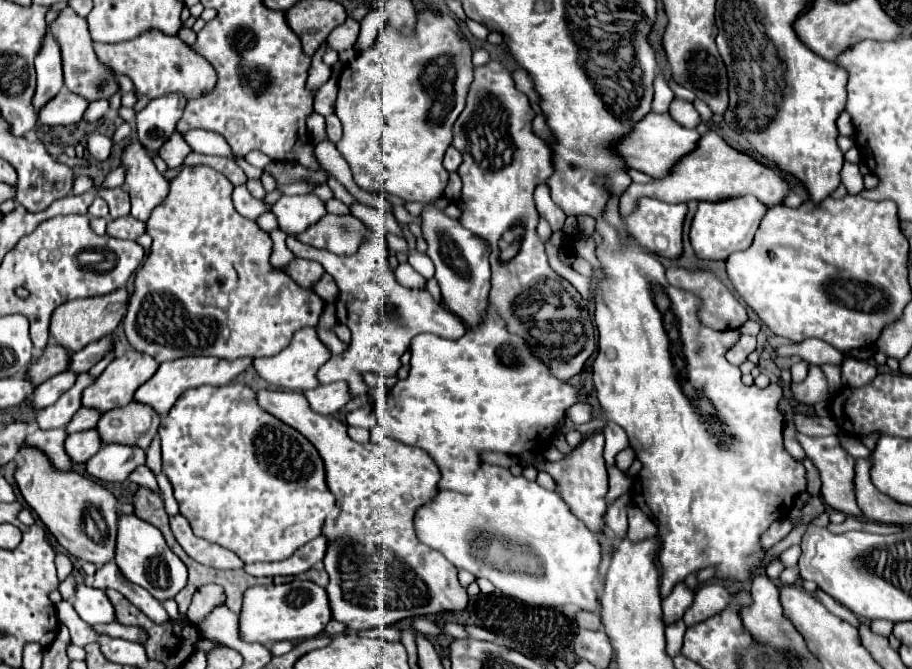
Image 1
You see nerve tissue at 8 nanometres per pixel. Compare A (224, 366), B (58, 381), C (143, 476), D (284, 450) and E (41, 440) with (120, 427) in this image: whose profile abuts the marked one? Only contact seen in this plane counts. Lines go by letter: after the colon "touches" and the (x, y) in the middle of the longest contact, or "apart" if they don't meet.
A: touches (148, 406)
B: apart
C: apart
D: touches (158, 427)
E: apart

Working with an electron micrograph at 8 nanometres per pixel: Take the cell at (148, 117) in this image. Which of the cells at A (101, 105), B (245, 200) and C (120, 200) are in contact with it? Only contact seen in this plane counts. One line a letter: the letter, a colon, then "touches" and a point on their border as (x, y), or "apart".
A: apart
B: apart
C: apart

